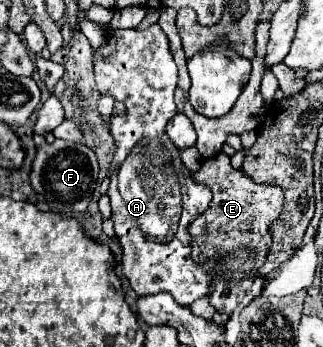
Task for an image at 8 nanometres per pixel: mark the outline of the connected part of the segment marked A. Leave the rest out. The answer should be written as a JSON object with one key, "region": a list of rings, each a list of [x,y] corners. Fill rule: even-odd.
{"region":[[[150,25],[148,29],[114,29],[106,35],[106,41],[94,49],[94,75],[96,87],[102,95],[114,97],[114,101],[122,101],[126,105],[126,115],[116,115],[110,121],[110,131],[116,139],[116,155],[110,165],[110,201],[112,201],[112,217],[114,217],[114,231],[118,241],[124,249],[122,271],[130,281],[130,287],[136,295],[152,295],[160,291],[168,291],[174,299],[182,305],[190,305],[192,301],[210,295],[210,275],[196,267],[190,257],[190,235],[188,223],[196,219],[206,205],[210,205],[210,189],[202,183],[194,183],[190,179],[190,171],[182,165],[178,149],[168,141],[164,135],[164,125],[168,123],[170,115],[176,113],[174,105],[174,89],[178,81],[178,69],[172,59],[172,51],[168,45],[168,37],[158,25]],[[126,159],[136,159],[130,179],[120,179],[120,169],[126,165]]]}

